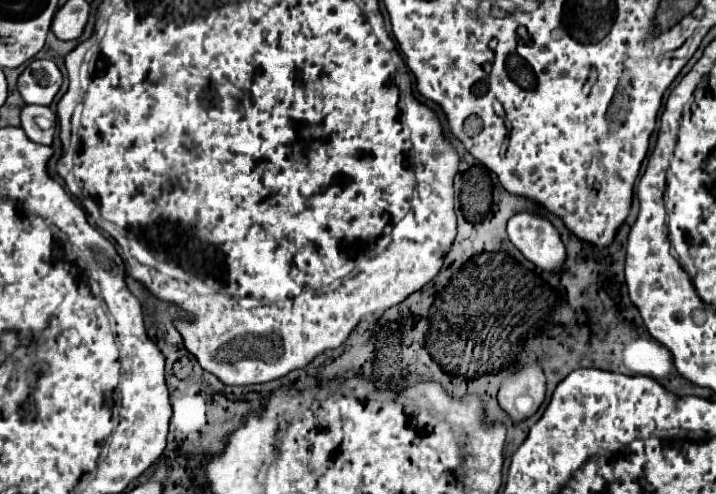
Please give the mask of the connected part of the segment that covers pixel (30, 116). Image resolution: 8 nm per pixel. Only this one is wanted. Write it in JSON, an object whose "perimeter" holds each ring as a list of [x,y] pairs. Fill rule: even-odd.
{"perimeter":[[[23,106],[21,128],[39,144],[51,144],[55,134],[55,114],[47,106]]]}

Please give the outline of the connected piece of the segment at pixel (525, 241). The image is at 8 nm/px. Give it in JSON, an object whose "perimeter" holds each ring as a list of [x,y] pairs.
{"perimeter":[[[517,212],[507,224],[509,240],[535,266],[555,272],[565,260],[563,242],[555,226],[539,212]]]}

